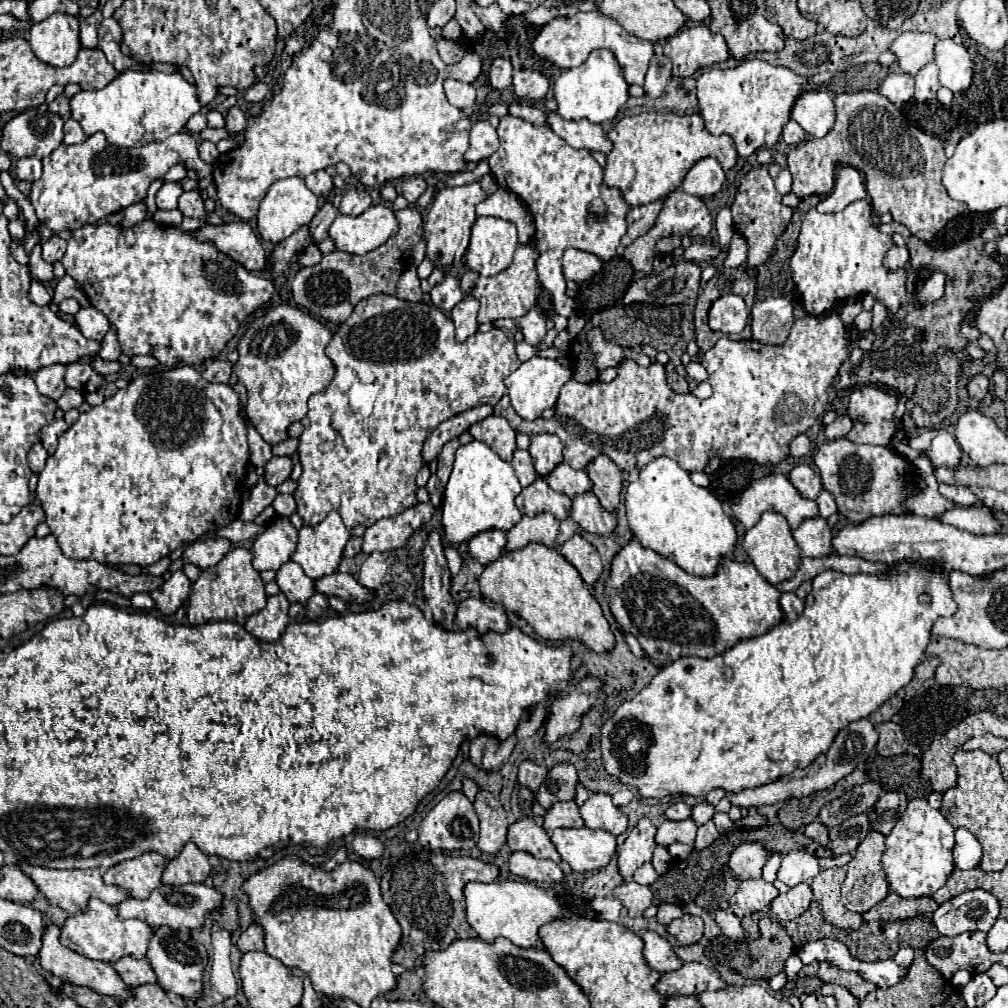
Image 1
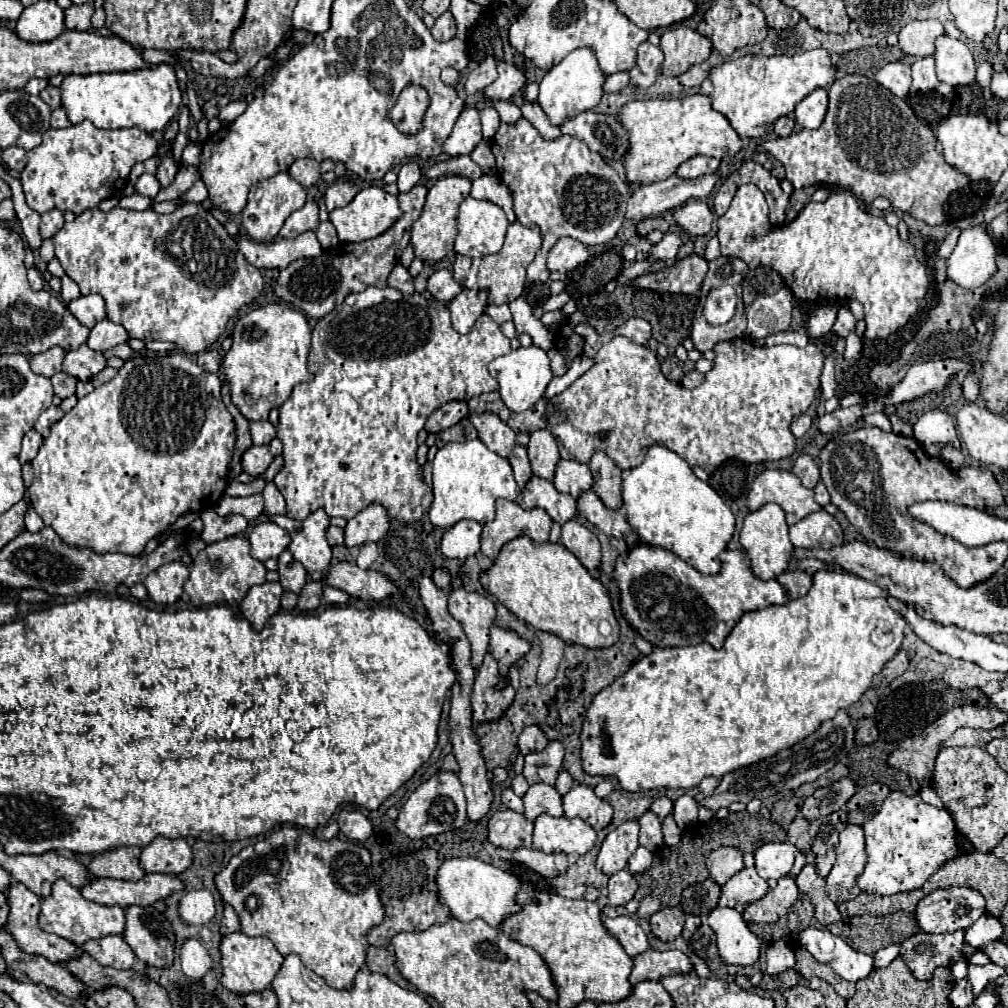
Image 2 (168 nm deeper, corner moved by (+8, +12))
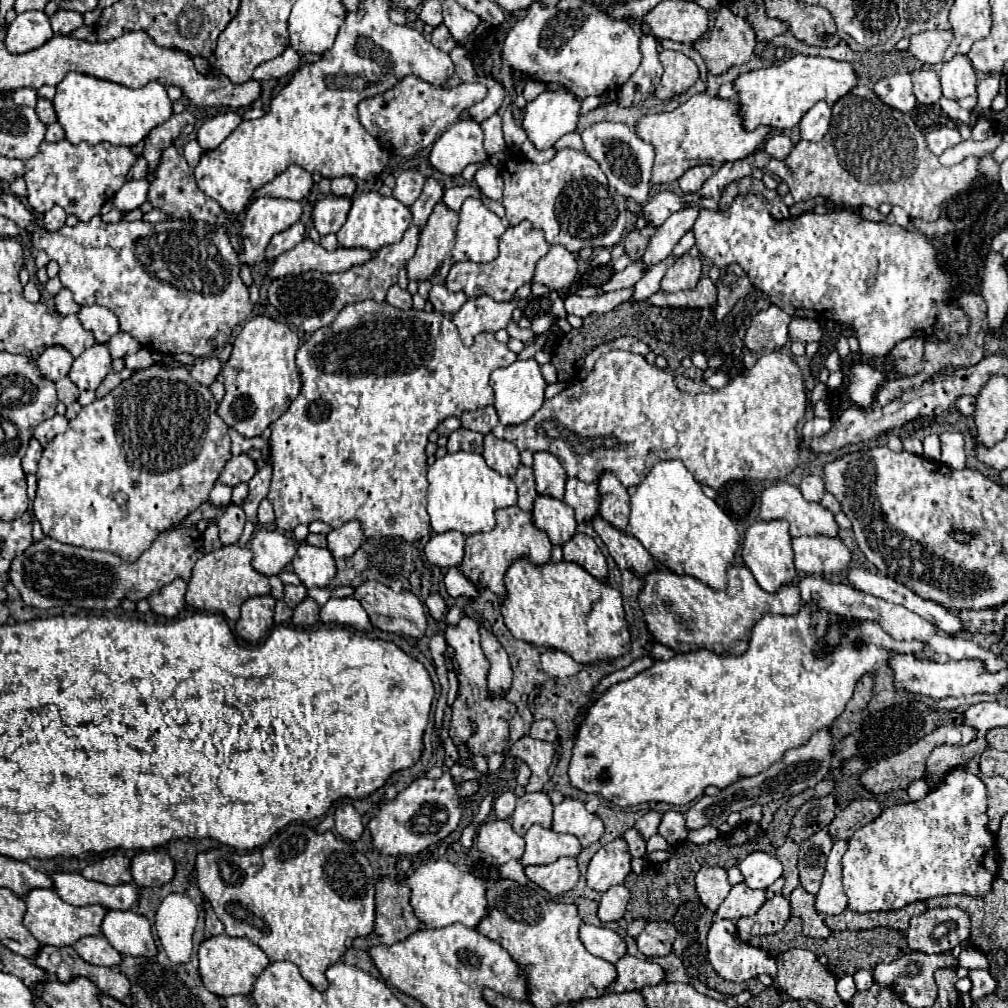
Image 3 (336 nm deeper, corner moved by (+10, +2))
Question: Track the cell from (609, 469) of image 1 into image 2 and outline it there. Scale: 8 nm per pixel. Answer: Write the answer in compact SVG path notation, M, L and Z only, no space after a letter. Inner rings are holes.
M595 452L589 468L593 472L595 480L595 494L601 498L601 502L611 508L619 510L623 506L621 502L621 470L615 466L615 462L605 454L605 452Z

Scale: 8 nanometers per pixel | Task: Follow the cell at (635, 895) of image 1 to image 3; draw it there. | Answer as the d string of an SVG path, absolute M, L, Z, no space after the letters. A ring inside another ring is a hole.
M623 884L611 886L607 892L601 894L601 902L599 902L599 920L601 922L613 922L623 918L625 914L625 906L629 902L631 894Z

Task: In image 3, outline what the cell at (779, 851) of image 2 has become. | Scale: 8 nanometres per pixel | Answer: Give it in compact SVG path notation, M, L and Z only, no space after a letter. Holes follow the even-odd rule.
M751 852L741 864L741 874L745 876L745 882L749 888L767 890L777 878L783 874L783 864L767 852Z

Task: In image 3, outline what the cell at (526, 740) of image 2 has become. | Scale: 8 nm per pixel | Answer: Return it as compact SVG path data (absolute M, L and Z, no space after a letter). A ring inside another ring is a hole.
M535 720L531 730L529 730L529 736L535 740L543 740L543 742L555 742L557 730L555 730L555 724L551 720Z

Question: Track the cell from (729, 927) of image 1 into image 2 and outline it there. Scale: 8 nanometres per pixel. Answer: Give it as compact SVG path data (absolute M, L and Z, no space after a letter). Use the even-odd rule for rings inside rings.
M715 908L707 924L717 936L717 950L725 964L751 966L757 962L763 942L747 928L741 912L735 908Z

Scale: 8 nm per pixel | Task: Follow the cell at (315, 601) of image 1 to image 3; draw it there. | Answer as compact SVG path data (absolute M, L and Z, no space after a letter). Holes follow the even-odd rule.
M305 598L293 614L295 626L313 626L319 622L319 604L313 598Z

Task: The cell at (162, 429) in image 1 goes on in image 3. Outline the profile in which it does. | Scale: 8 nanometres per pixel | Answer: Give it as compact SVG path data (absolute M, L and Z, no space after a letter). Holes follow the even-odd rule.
M153 364L149 368L135 370L131 378L123 380L107 396L97 398L89 406L83 406L81 412L77 414L77 418L69 422L69 428L63 434L55 436L45 446L43 456L39 460L37 474L35 474L39 486L37 486L37 496L33 500L33 514L41 522L43 532L47 536L55 538L57 542L71 544L71 546L83 546L83 548L89 548L89 550L111 552L111 554L123 558L125 562L135 562L153 544L153 540L157 538L157 534L161 534L163 530L167 530L173 524L181 522L189 512L197 510L203 502L209 500L209 492L213 490L215 482L219 480L219 476L221 476L221 472L223 472L223 468L225 468L225 464L227 464L229 458L231 458L231 440L229 440L229 434L227 434L227 424L217 414L217 402L213 400L211 390L207 386L199 384L189 374L189 370L185 366L161 366L161 364Z

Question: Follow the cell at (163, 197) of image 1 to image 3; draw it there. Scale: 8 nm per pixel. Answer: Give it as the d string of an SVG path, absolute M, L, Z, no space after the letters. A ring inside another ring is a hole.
M129 180L113 196L113 204L119 210L123 210L123 212L135 210L135 208L139 208L147 200L147 192L149 192L149 182L147 180Z

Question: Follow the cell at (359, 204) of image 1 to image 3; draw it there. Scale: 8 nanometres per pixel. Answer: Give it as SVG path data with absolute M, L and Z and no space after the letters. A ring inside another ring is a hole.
M327 196L319 200L313 208L313 222L321 236L337 232L347 218L347 212L351 208L351 198L347 196Z

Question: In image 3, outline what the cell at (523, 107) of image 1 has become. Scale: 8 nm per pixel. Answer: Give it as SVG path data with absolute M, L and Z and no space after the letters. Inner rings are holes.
M577 132L573 134L565 134L565 138L559 138L553 146L555 150L563 150L563 148L573 148L573 150L581 150L583 152L583 146L581 146L581 138Z

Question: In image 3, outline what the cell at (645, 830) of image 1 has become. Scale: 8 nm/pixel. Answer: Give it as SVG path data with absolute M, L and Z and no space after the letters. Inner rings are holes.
M615 838L613 842L601 846L599 852L591 858L585 878L593 890L605 892L615 884L623 884L629 872L631 872L631 854L627 842L623 838Z

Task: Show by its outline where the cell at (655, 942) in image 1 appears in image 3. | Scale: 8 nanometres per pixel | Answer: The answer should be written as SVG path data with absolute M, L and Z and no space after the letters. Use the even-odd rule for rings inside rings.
M583 924L581 930L581 942L585 944L585 948L607 960L607 962L617 962L627 954L627 942L611 928L603 928L603 926L591 926L591 924Z

